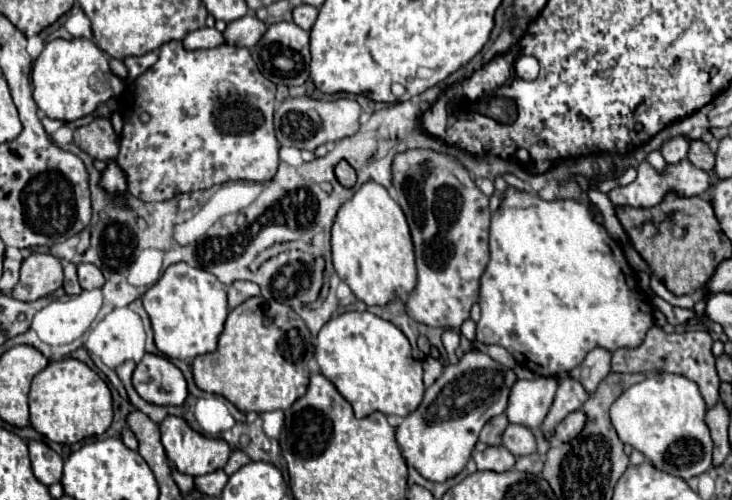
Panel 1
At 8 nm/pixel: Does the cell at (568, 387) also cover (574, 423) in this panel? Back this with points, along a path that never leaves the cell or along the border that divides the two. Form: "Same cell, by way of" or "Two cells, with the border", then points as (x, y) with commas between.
Two cells, with the border (554, 441), (556, 427), (570, 413), (581, 410)

